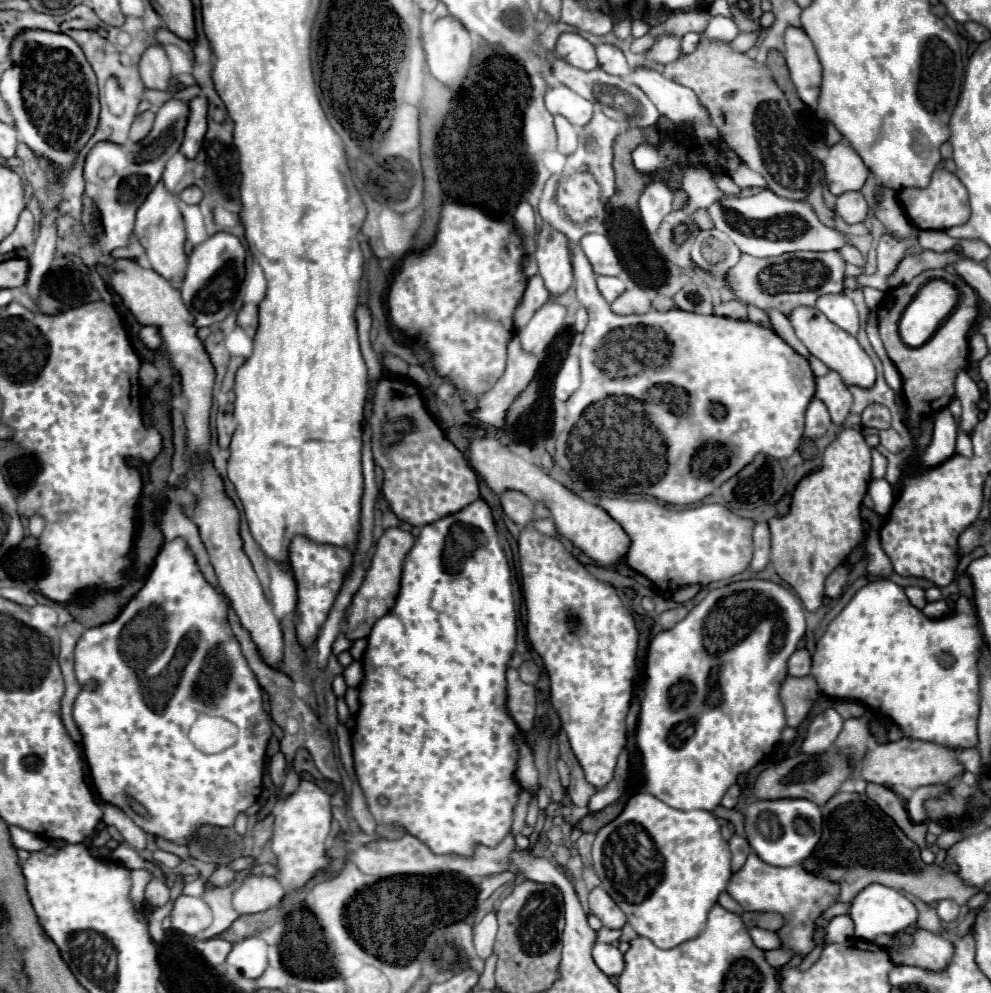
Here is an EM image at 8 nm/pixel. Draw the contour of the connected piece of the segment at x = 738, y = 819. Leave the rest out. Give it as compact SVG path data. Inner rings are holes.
M721 805L717 806L713 813L716 817L731 822L736 828L736 832L740 835L744 835L744 816L742 813L734 809L724 808Z

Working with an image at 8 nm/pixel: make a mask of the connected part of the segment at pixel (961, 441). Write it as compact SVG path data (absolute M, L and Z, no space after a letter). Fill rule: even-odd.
M959 428L959 436L957 436L957 452L961 454L961 456L971 456L973 454L973 448L971 448L971 438Z

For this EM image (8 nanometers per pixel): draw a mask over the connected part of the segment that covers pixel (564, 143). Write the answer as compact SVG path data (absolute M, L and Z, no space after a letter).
M555 116L555 128L557 128L557 138L559 138L559 152L561 154L571 154L577 148L577 128L563 116Z

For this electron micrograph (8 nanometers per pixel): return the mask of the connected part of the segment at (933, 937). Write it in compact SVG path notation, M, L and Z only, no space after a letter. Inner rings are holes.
M913 926L907 930L913 934L913 942L905 944L899 940L899 934L891 936L891 942L887 942L887 950L891 952L891 960L895 964L911 964L925 970L945 970L951 956L953 956L953 944L947 942L941 934L933 934L929 930L923 930L919 926Z

